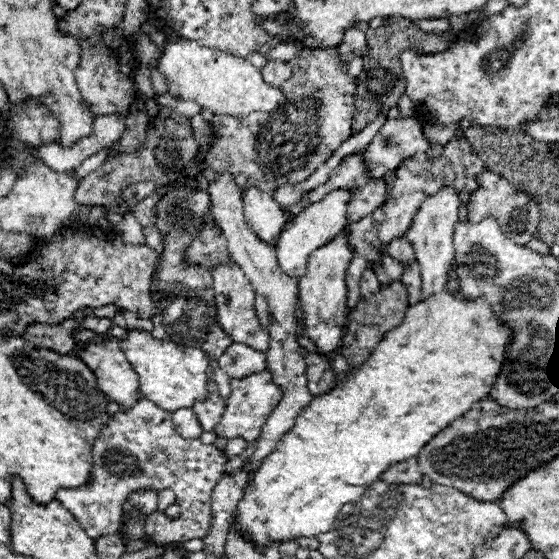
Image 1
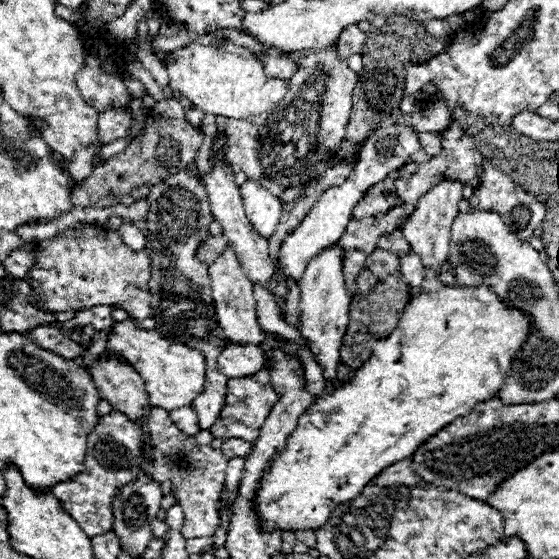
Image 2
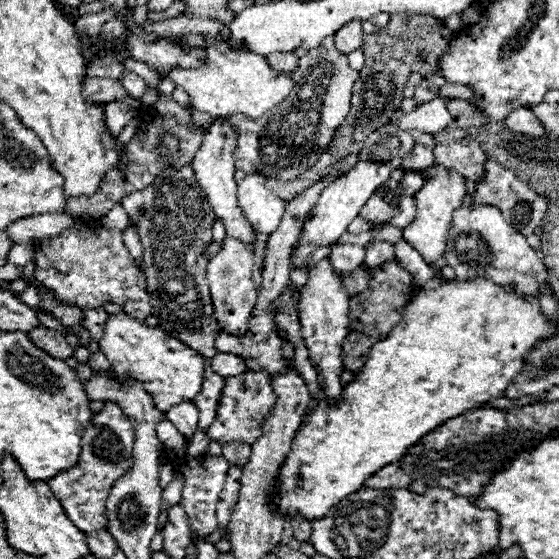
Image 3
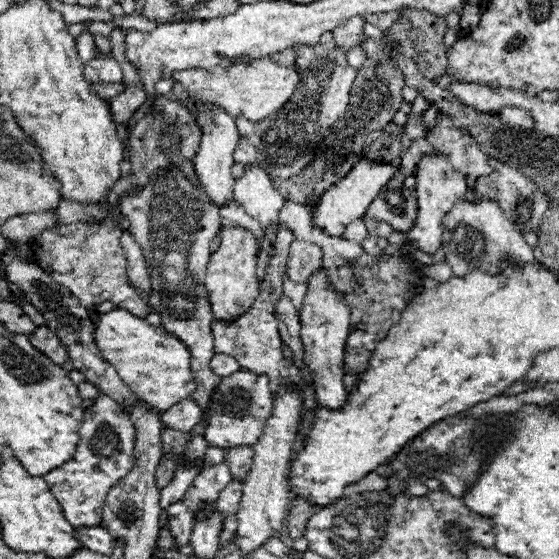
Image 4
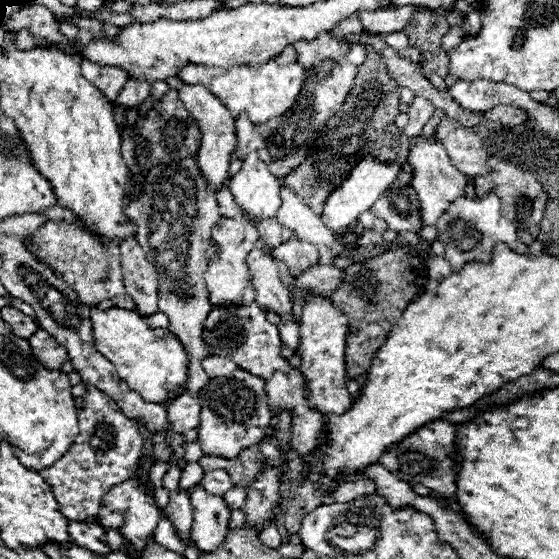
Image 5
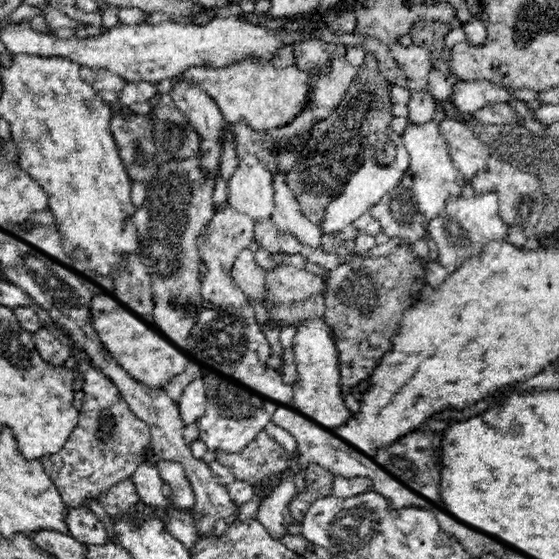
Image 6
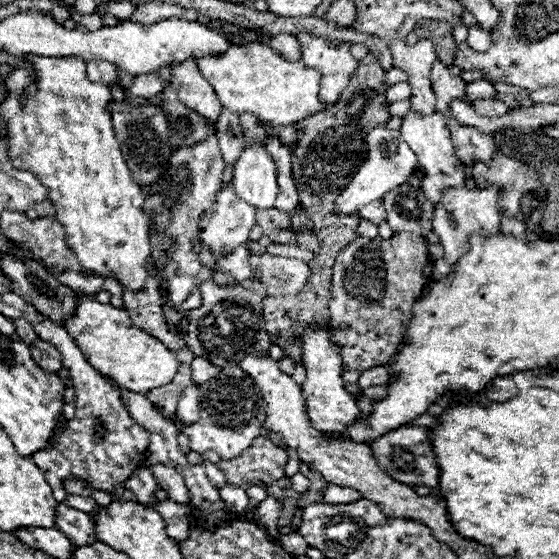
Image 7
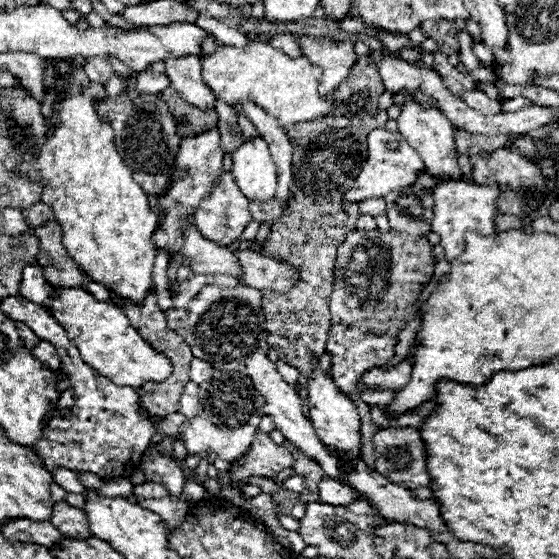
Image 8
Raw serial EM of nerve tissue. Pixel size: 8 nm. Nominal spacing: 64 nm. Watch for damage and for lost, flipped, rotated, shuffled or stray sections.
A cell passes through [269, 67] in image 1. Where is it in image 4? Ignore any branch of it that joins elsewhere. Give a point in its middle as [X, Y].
[288, 58]

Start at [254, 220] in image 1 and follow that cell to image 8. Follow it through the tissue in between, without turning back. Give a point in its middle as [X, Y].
[255, 171]

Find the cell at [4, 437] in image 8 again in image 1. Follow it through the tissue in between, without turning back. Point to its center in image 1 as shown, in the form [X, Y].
[67, 557]

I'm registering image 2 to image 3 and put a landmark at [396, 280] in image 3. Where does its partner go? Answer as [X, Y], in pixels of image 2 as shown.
[396, 280]

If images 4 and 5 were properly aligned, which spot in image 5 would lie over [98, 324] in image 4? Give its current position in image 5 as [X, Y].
[98, 324]

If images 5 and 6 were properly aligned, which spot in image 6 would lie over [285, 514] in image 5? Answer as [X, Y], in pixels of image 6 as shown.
[288, 509]

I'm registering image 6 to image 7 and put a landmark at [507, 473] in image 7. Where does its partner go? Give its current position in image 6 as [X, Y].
[501, 482]

